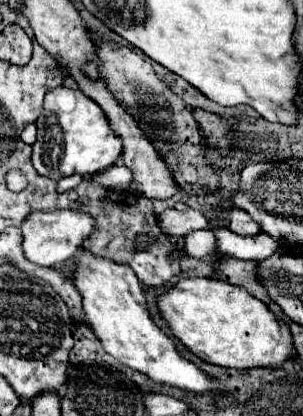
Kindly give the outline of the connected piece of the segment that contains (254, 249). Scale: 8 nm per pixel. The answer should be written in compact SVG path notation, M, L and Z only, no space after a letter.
M206 223L204 229L206 227L214 231L218 251L236 259L266 259L278 249L276 241L266 233L258 233L254 237L242 237L226 227L212 227L210 223Z

